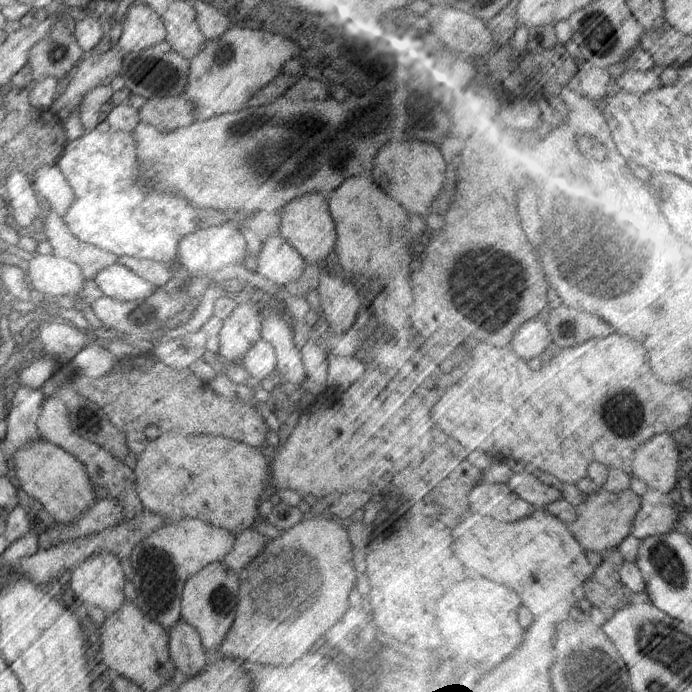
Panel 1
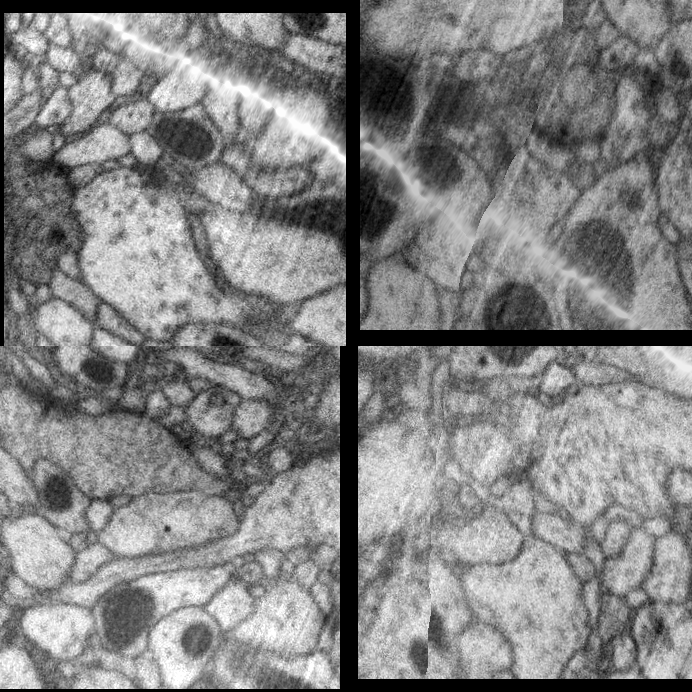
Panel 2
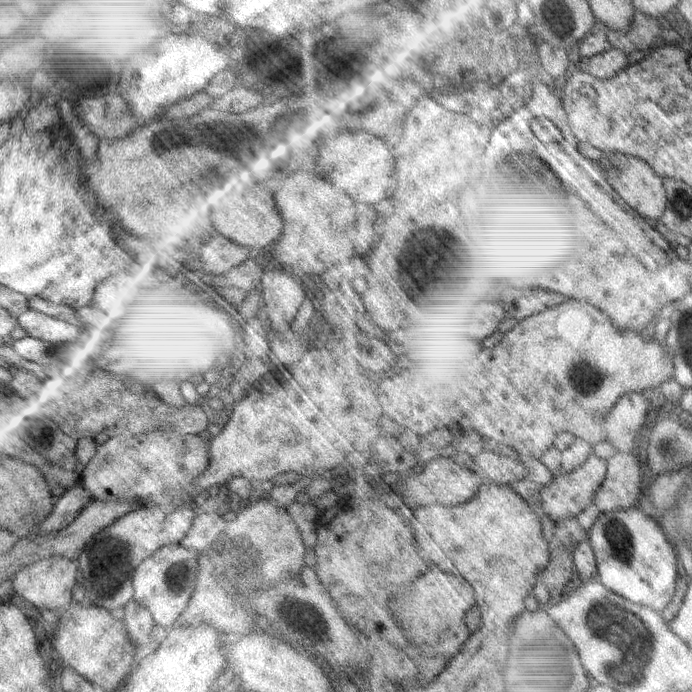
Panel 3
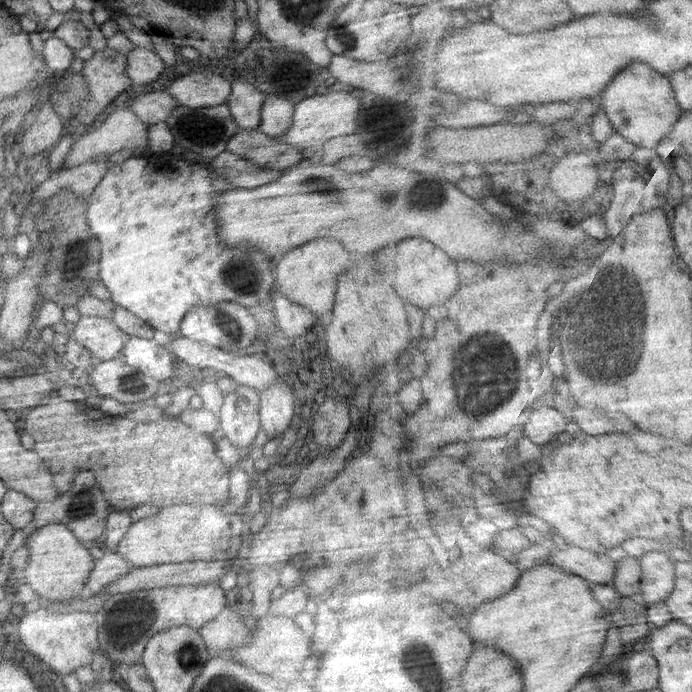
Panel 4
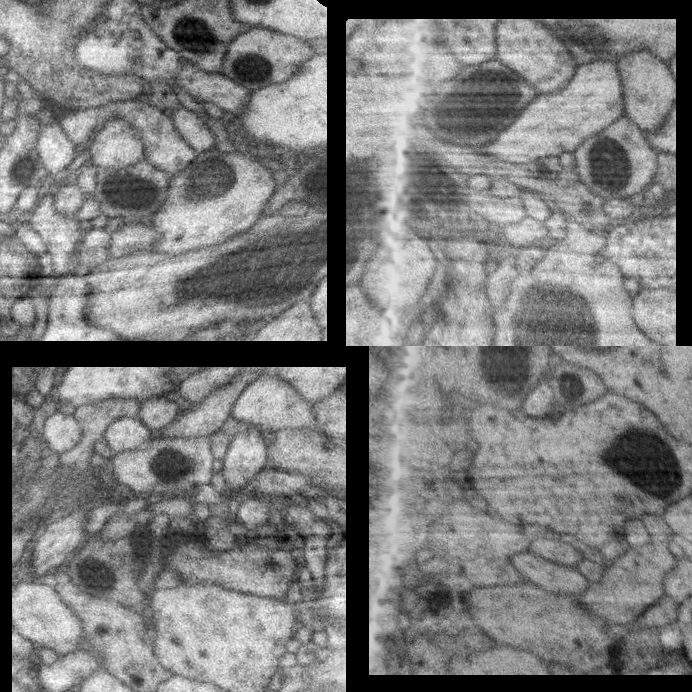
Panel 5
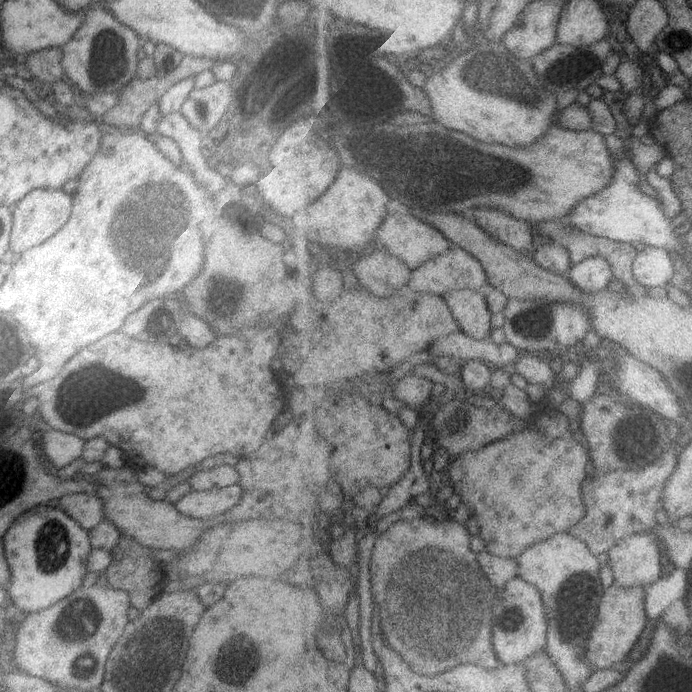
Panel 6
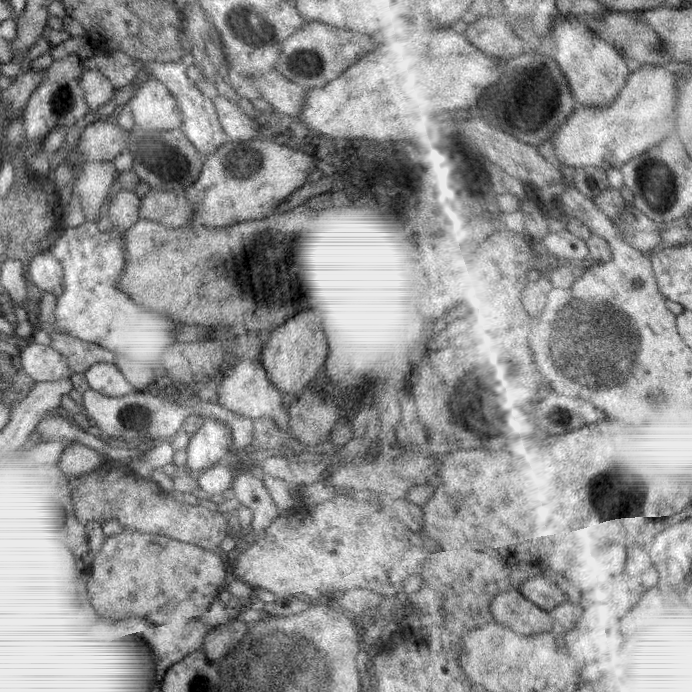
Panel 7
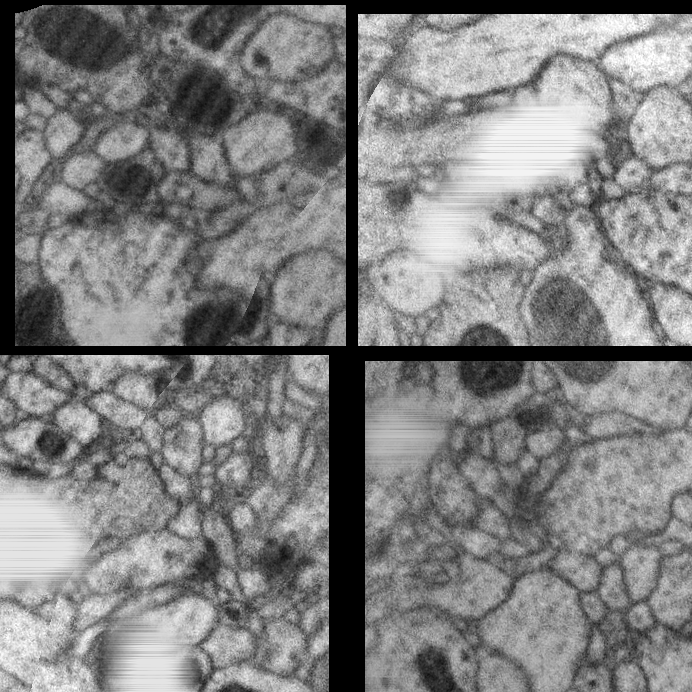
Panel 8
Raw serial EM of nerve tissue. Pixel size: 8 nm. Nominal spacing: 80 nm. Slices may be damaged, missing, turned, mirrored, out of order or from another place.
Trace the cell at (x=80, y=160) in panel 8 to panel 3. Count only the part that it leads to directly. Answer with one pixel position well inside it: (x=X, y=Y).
(x=20, y=61)

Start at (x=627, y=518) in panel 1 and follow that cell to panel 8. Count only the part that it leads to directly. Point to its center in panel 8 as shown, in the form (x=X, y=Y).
(x=643, y=564)

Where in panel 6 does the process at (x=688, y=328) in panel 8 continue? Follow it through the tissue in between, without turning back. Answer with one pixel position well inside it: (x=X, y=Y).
(x=41, y=213)

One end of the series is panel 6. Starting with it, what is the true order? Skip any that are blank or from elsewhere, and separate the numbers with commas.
6, 5, 7, 1, 3, 2, 4, 8

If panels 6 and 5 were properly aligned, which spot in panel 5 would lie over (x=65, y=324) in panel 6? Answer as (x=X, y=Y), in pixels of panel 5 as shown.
(x=672, y=395)

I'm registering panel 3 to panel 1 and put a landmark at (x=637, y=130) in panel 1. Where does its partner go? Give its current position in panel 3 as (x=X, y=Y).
(x=592, y=113)

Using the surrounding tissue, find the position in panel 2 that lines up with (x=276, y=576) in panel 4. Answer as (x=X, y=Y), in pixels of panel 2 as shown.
(x=286, y=552)

